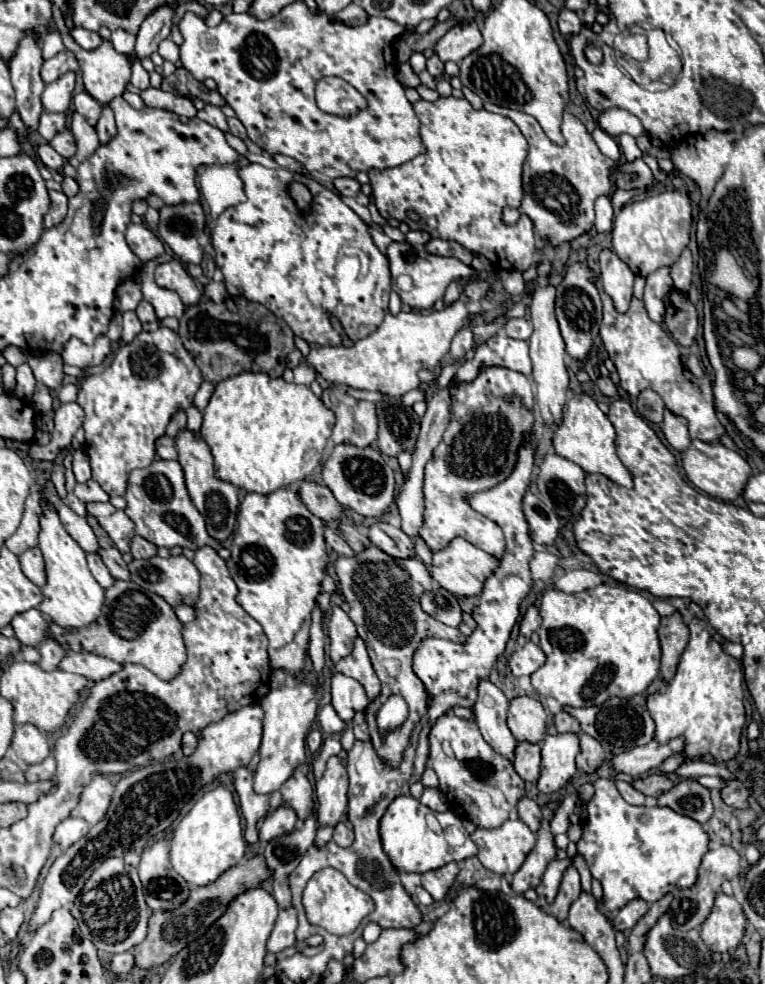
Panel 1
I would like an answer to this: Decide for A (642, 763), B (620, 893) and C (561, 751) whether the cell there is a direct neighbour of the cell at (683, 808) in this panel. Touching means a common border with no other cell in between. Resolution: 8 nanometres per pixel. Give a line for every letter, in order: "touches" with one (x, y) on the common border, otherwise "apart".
A: apart
B: touches (680, 814)
C: apart

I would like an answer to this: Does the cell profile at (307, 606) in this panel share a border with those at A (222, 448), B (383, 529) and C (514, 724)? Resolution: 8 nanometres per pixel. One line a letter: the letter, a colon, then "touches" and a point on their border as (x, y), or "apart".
A: touches (268, 493)
B: apart
C: apart

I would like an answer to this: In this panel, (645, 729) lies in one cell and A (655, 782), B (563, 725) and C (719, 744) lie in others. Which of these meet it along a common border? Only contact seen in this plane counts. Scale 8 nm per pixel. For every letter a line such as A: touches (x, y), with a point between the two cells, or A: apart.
A: apart
B: touches (573, 717)
C: touches (651, 719)

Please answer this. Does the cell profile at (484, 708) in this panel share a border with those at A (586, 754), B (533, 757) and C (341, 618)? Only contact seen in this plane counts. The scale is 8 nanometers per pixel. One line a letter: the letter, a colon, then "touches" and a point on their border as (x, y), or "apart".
A: apart
B: touches (513, 750)
C: apart

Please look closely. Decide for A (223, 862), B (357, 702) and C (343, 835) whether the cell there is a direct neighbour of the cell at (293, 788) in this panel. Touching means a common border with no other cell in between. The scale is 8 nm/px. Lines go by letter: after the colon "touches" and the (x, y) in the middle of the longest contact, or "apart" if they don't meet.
A: apart
B: apart
C: apart

